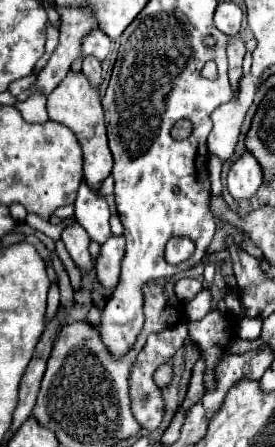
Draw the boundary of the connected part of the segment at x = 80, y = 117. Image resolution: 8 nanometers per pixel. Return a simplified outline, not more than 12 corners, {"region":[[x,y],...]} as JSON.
{"region":[[69,71],[49,93],[51,121],[83,149],[91,189],[111,175],[99,89]]}

